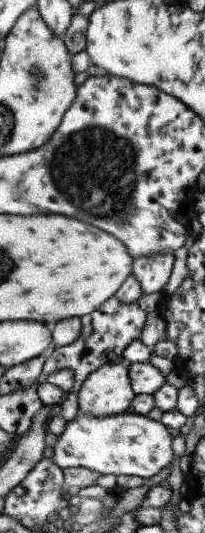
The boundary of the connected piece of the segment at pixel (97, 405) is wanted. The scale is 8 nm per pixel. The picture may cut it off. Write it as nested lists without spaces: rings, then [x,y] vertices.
[[[128,363],[106,364],[92,372],[77,392],[80,413],[91,417],[124,414],[137,393],[133,390]]]

